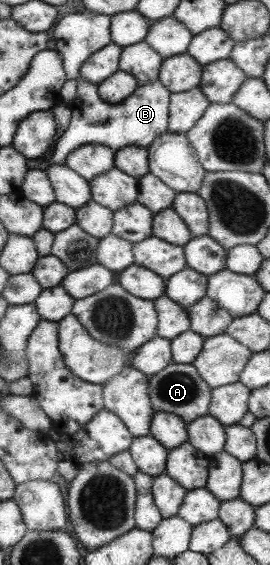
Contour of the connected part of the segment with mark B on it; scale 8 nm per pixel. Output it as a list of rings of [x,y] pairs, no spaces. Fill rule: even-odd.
[[[78,76],[75,97],[66,102],[71,109],[65,131],[56,138],[55,148],[49,159],[51,164],[63,165],[65,156],[85,144],[99,144],[113,151],[137,146],[146,148],[156,137],[168,131],[168,105],[170,91],[159,80],[137,86],[131,95],[117,104],[108,104],[98,96],[98,87]]]

